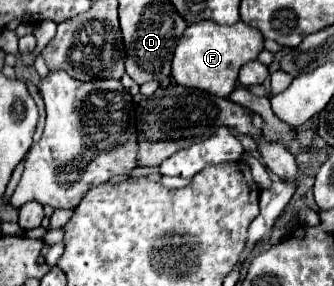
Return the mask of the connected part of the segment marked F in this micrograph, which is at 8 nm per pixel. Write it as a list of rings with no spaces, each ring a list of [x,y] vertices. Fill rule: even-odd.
[[[208,20],[194,22],[186,28],[182,38],[178,40],[172,58],[172,78],[182,86],[200,88],[214,96],[228,98],[236,86],[240,66],[254,60],[258,52],[264,48],[262,44],[264,36],[244,22],[236,22],[234,26],[220,26]]]

